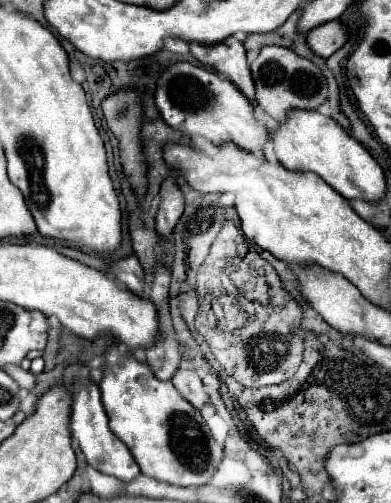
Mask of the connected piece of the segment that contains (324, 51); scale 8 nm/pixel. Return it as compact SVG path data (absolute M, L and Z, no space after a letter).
M328 21L306 35L306 43L314 55L328 59L346 41L346 29L338 21Z

